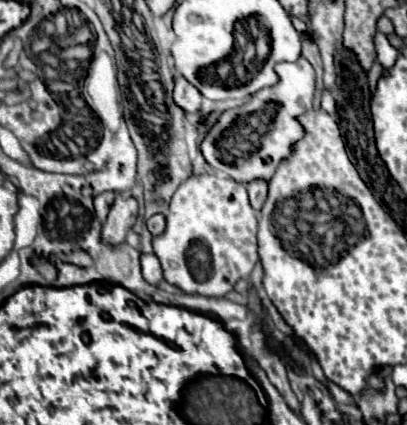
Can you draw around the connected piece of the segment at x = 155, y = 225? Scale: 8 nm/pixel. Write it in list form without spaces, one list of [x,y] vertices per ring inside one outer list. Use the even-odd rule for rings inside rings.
[[[154,214],[152,218],[148,218],[148,230],[152,232],[152,236],[158,236],[162,234],[166,228],[166,220],[162,214]]]

